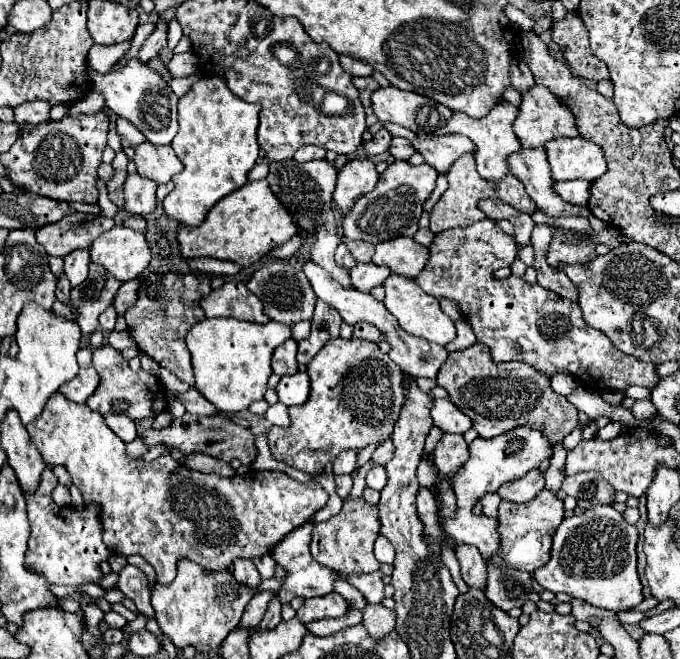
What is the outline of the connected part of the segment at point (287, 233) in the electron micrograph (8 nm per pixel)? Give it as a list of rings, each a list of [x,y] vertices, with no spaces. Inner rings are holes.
[[[265,179],[249,181],[245,187],[239,187],[221,199],[221,203],[209,211],[207,219],[199,227],[191,229],[181,225],[177,239],[181,243],[183,257],[215,257],[221,261],[237,263],[241,267],[249,267],[275,247],[295,237],[299,233],[297,221],[289,211],[285,211],[283,203],[273,197],[273,191],[269,191],[267,185],[269,183],[265,183]]]

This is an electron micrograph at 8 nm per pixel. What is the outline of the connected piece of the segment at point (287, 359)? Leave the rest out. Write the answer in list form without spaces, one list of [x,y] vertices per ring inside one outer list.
[[[289,339],[283,345],[279,345],[273,353],[273,363],[271,363],[273,373],[277,373],[279,377],[297,373],[295,355],[297,355],[297,341],[295,339]]]

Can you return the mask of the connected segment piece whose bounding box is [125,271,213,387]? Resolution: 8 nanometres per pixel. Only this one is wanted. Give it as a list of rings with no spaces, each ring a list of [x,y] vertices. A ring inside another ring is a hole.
[[[151,271],[143,277],[135,305],[129,307],[125,313],[129,335],[135,339],[137,347],[191,387],[195,379],[191,371],[191,353],[187,349],[185,335],[193,325],[205,319],[199,301],[211,291],[213,291],[211,281],[205,273],[193,275],[193,273],[177,273],[177,271],[169,271],[169,273]]]

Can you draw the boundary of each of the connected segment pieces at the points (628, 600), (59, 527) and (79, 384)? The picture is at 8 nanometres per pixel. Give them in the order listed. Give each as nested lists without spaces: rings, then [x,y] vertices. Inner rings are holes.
[[[597,505],[581,515],[563,519],[553,535],[551,559],[533,573],[535,581],[553,593],[567,593],[595,607],[627,611],[643,601],[637,577],[637,529],[625,523],[611,505]]]
[[[45,469],[41,475],[39,489],[33,495],[24,495],[31,529],[25,563],[31,571],[43,573],[53,585],[101,585],[103,571],[99,563],[105,561],[111,555],[111,551],[105,547],[101,539],[103,527],[101,523],[97,523],[97,507],[85,507],[83,513],[77,513],[75,509],[57,507],[51,499],[51,493],[57,487],[57,483],[59,481],[55,473],[51,469]]]
[[[79,349],[77,351],[77,363],[79,363],[79,373],[75,379],[63,383],[59,387],[59,393],[67,397],[73,403],[87,403],[89,395],[97,389],[99,385],[99,375],[91,363],[91,349]]]

